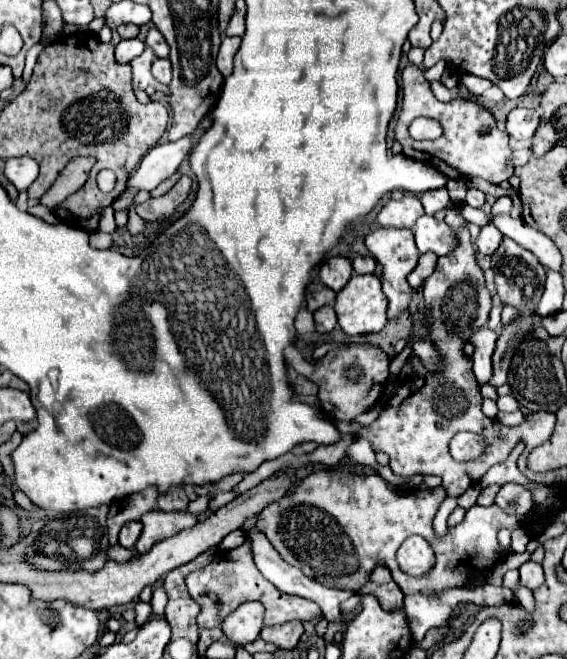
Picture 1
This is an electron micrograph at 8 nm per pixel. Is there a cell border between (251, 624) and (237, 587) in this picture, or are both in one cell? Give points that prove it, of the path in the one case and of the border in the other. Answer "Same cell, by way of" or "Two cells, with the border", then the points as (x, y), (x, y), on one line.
Two cells, with the border (220, 627), (222, 621), (236, 607), (250, 601), (263, 603), (265, 607), (264, 626)

